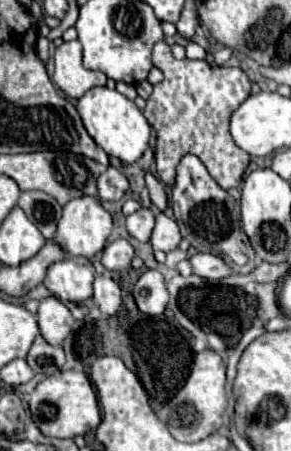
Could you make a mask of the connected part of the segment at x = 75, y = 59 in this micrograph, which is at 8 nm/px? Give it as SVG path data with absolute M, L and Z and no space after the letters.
M78 40L64 42L56 48L54 62L53 83L70 98L82 98L86 90L106 84L106 76L102 72L92 72L82 66L82 44Z

